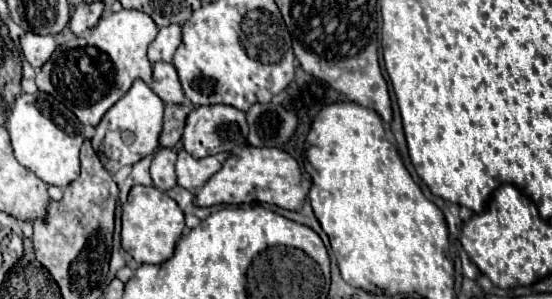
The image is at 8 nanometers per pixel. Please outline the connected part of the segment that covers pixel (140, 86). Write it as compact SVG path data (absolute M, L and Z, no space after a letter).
M135 80L129 92L105 112L99 126L95 128L95 136L91 138L91 142L95 152L101 156L105 168L111 174L115 174L119 168L127 164L133 166L159 148L161 122L163 122L163 100L143 80Z

